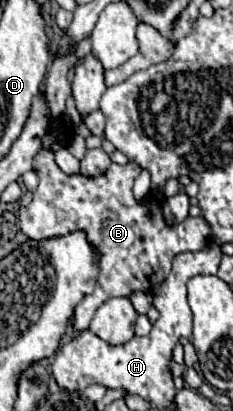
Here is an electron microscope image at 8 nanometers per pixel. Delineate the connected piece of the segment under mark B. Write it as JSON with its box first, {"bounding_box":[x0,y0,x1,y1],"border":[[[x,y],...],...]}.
{"bounding_box":[20,151,210,333],"border":[[[40,151],[34,157],[40,185],[30,205],[20,207],[20,229],[34,241],[62,237],[72,231],[84,231],[88,243],[98,255],[96,289],[86,295],[72,313],[72,327],[82,333],[90,327],[96,309],[114,297],[130,297],[134,291],[154,291],[170,271],[172,257],[182,251],[202,251],[210,241],[210,225],[200,217],[188,217],[184,223],[168,225],[162,215],[164,191],[152,191],[148,201],[138,201],[132,193],[134,179],[142,167],[138,163],[112,163],[100,177],[66,175],[54,163],[52,151]]]}

